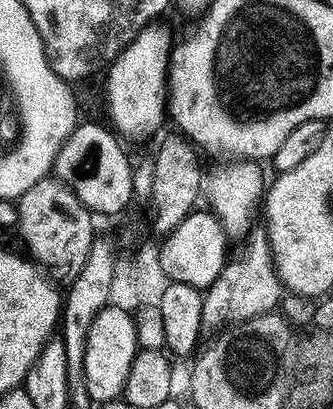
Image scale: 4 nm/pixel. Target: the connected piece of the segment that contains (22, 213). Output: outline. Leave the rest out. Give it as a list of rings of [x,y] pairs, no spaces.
[[[51,176],[40,179],[17,199],[17,231],[27,245],[26,253],[33,254],[34,261],[56,283],[70,284],[81,272],[93,237],[91,218],[92,211],[79,203],[78,196]]]

